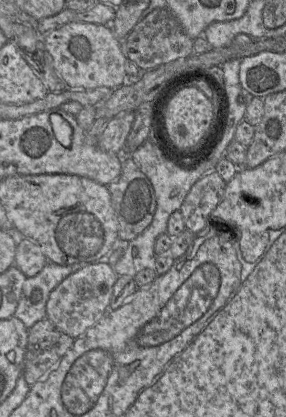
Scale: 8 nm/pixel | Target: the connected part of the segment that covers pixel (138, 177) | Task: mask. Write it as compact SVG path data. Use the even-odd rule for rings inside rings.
M123 157L120 177L108 185L118 220L119 241L132 241L151 224L156 211L156 195L149 178L132 157Z

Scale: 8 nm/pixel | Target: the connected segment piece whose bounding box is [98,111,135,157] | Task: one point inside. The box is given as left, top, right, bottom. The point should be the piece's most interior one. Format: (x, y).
(112, 140)

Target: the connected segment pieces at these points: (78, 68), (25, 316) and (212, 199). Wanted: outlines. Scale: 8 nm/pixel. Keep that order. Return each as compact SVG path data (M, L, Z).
M74 21L44 36L53 66L69 89L89 90L99 87L117 89L126 83L127 57L119 40L107 25Z
M47 262L43 269L33 277L27 277L22 295L13 316L20 319L30 329L36 322L47 317L47 301L54 290L67 276L78 271L88 263L60 265Z
M213 171L191 187L180 208L187 230L199 233L210 223L212 212L224 197L226 185L221 176Z

